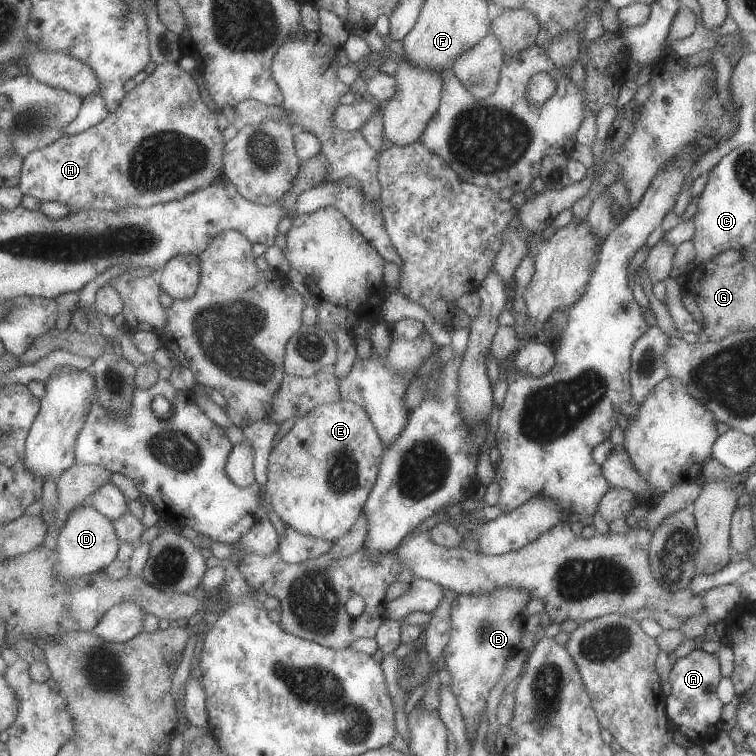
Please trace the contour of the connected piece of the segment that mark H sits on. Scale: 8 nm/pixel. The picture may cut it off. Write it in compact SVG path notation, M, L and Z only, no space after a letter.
M165 62L163 66L158 66L144 81L128 91L125 100L121 103L117 112L110 115L89 130L61 137L55 144L50 144L45 148L34 150L27 155L24 160L20 188L25 196L33 196L39 201L53 201L74 207L77 211L83 210L102 210L112 211L121 210L127 207L153 207L159 203L166 203L173 200L181 200L203 188L207 188L219 178L224 172L224 148L226 146L223 132L219 128L219 120L213 105L208 105L201 96L201 88L195 82L195 78L183 68L179 68L177 62Z

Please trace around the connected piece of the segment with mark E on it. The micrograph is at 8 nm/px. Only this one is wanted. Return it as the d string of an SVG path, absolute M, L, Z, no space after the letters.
M346 400L321 404L300 417L271 450L264 510L275 508L286 526L335 543L361 518L379 480L384 447L363 406Z

